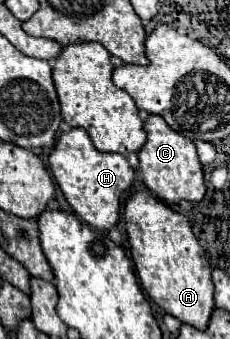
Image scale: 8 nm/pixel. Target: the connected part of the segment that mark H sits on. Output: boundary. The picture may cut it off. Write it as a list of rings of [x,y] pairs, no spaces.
[[[71,128],[57,138],[57,144],[49,154],[49,168],[75,214],[93,230],[107,232],[119,224],[121,196],[135,182],[135,170],[125,156],[99,152],[83,128]]]

